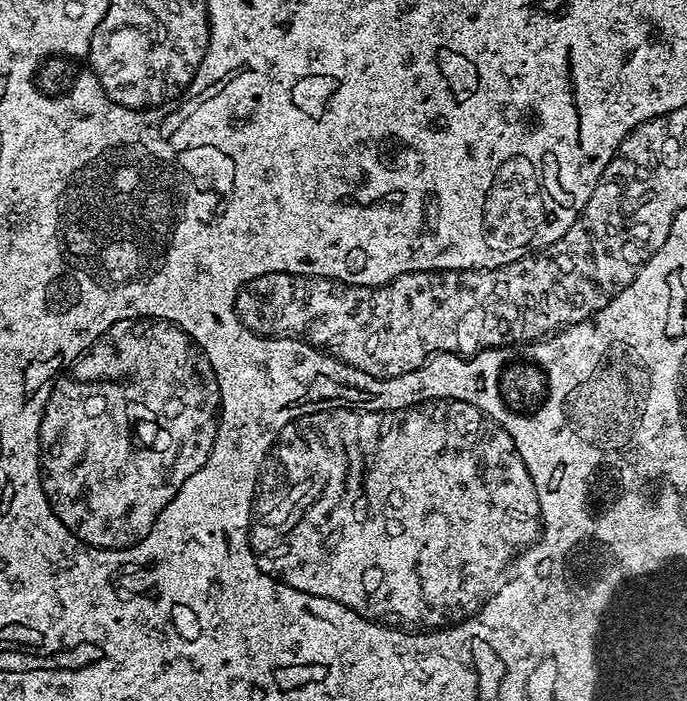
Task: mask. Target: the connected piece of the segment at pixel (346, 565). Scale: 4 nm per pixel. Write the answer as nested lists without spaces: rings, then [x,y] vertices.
[[[322,400],[314,402],[314,406],[308,406],[299,415],[292,416],[290,432],[292,431],[292,444],[284,444],[285,439],[280,437],[275,440],[273,448],[268,452],[266,458],[262,460],[261,468],[257,469],[257,477],[252,481],[255,497],[250,500],[247,507],[247,521],[245,521],[244,533],[247,548],[247,557],[257,572],[265,582],[272,585],[285,587],[289,593],[299,592],[300,596],[312,597],[312,599],[328,598],[330,602],[336,602],[338,606],[346,606],[351,614],[358,615],[358,618],[366,618],[368,622],[374,622],[378,626],[387,628],[398,628],[401,632],[436,632],[440,628],[453,628],[455,624],[461,624],[463,620],[468,620],[478,611],[486,601],[490,599],[492,593],[496,591],[498,585],[505,579],[510,565],[516,557],[536,543],[542,531],[542,521],[540,518],[540,503],[538,494],[534,490],[534,482],[530,478],[530,470],[526,470],[526,462],[522,462],[522,454],[514,446],[514,438],[506,434],[506,430],[500,424],[495,424],[477,405],[471,400],[425,400],[414,402],[408,408],[390,408],[387,410],[357,410],[352,406],[345,406],[335,400]]]

